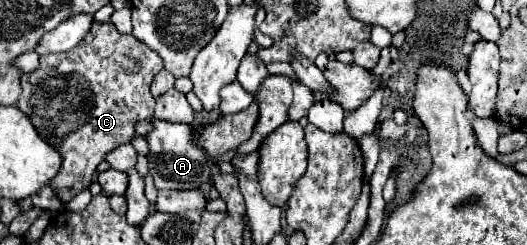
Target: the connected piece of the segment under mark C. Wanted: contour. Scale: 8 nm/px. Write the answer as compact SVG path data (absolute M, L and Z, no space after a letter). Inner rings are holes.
M93 21L89 33L71 51L39 57L39 67L33 73L21 77L23 91L17 101L19 109L31 119L39 137L55 147L63 159L59 173L49 183L63 203L69 203L81 189L91 185L91 177L97 165L103 161L103 155L111 151L111 147L119 147L119 143L131 141L131 137L135 135L133 125L137 121L153 117L155 99L149 93L149 85L161 69L163 61L159 59L159 55L139 43L133 35L121 35L111 21Z

